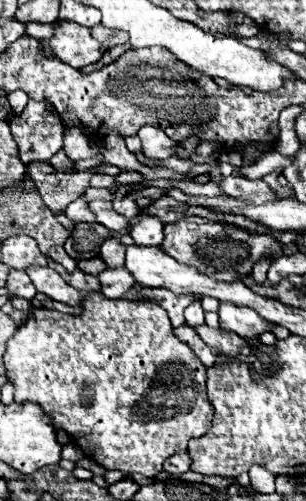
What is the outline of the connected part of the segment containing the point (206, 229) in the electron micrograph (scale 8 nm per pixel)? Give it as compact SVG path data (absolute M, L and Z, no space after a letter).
M188 216L174 224L166 224L164 242L160 244L160 248L172 258L176 258L178 262L194 266L206 276L212 276L216 280L228 280L228 282L240 280L240 276L250 274L252 266L266 254L266 250L274 256L282 254L280 242L276 242L272 236L266 234L252 236L232 224L218 224L198 216Z

